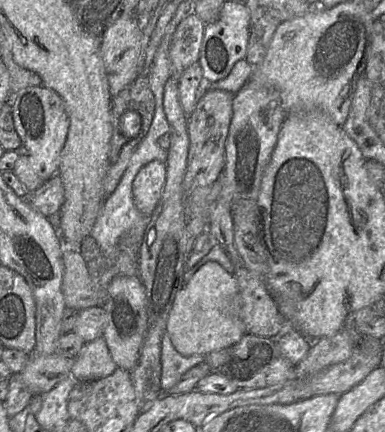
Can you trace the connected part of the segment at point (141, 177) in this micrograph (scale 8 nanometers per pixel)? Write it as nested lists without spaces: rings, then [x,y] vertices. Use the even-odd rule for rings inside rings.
[[[154,160],[141,168],[134,178],[132,185],[134,204],[142,214],[152,215],[162,195],[166,176],[166,163]]]

